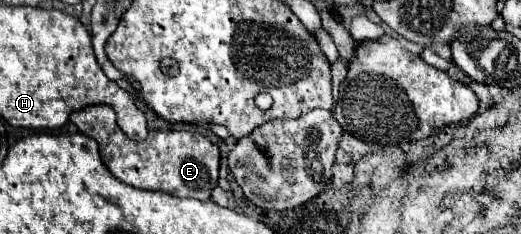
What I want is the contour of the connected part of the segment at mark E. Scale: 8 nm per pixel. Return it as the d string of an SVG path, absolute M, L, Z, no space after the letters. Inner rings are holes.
M98 104L78 110L70 116L70 120L78 126L78 130L90 138L94 138L100 146L100 156L110 172L134 186L144 190L162 190L180 198L196 198L210 200L212 188L218 184L218 166L220 152L218 148L196 132L160 132L150 130L148 138L142 142L132 142L124 136L124 132L116 124L116 114L110 106Z

